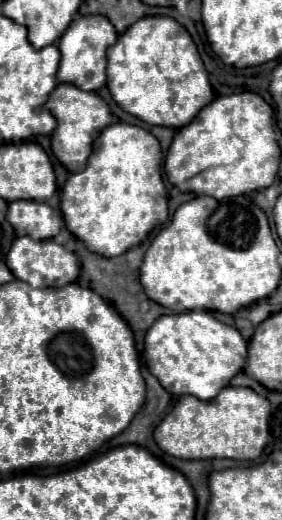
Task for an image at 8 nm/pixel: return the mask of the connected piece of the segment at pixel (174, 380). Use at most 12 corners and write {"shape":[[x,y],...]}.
{"shape":[[208,311],[162,315],[142,360],[170,395],[210,401],[246,341]]}

